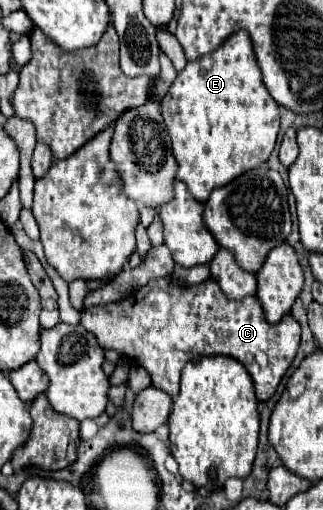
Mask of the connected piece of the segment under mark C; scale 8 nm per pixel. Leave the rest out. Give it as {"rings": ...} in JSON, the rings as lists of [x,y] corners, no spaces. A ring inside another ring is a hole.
{"rings":[[[170,277],[152,279],[130,299],[84,309],[82,325],[96,335],[102,349],[114,349],[142,365],[150,373],[152,385],[166,391],[170,397],[178,395],[180,373],[188,361],[226,355],[248,369],[256,385],[258,401],[268,401],[290,369],[300,345],[300,325],[292,315],[270,325],[256,297],[232,301],[212,279],[192,287],[178,285]],[[258,353],[266,355],[266,363],[258,363]]]}

